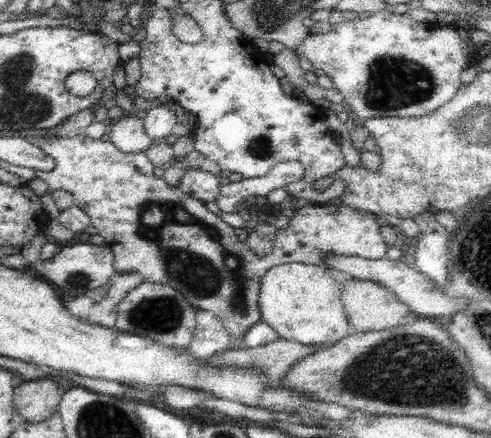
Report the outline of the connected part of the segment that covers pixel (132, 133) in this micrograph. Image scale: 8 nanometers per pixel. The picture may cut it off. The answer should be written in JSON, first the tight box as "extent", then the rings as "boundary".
{"extent":[110,115,154,154],"boundary":[[[126,115],[115,120],[110,133],[111,144],[123,154],[146,153],[147,149],[152,147],[154,143],[143,132],[142,123],[143,119]]]}

